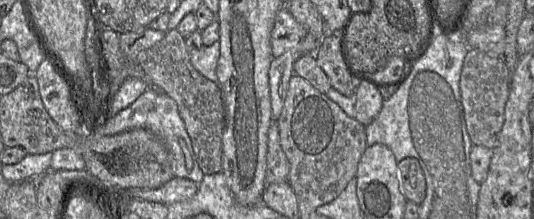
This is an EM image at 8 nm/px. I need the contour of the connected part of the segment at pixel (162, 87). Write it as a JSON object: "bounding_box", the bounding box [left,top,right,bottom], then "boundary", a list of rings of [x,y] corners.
{"bounding_box":[137,28,225,175],"boundary":[[[177,28],[167,30],[162,40],[137,56],[150,85],[170,96],[177,104],[191,139],[197,163],[204,175],[222,171],[222,136],[225,128],[225,110],[219,84],[200,74],[190,62],[185,38]]]}

